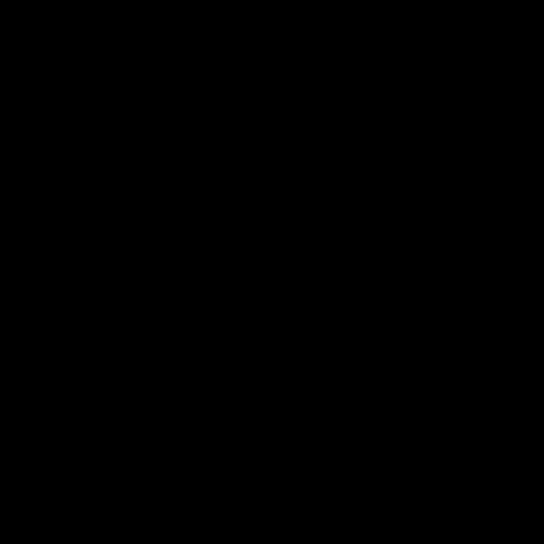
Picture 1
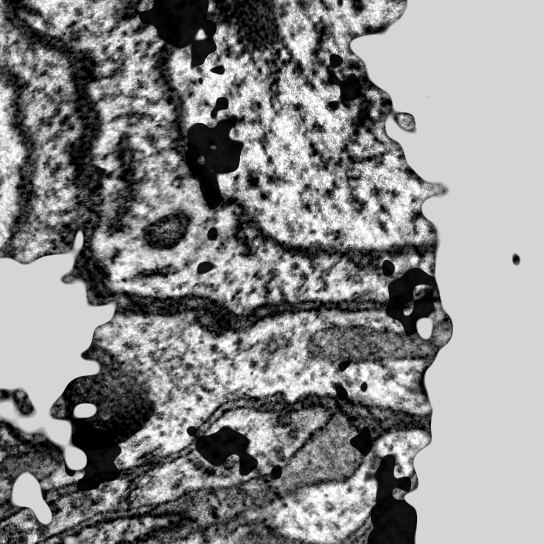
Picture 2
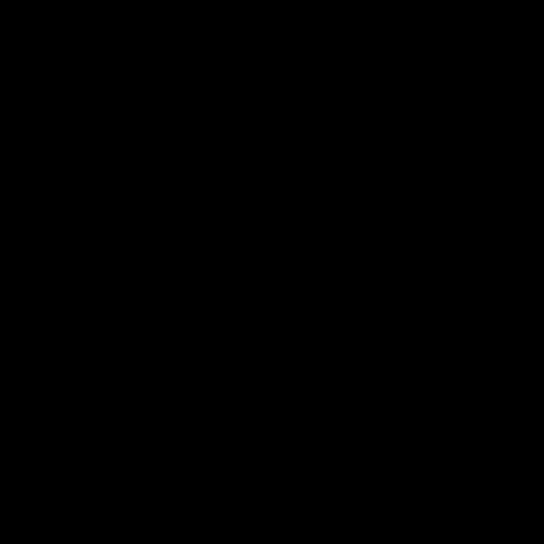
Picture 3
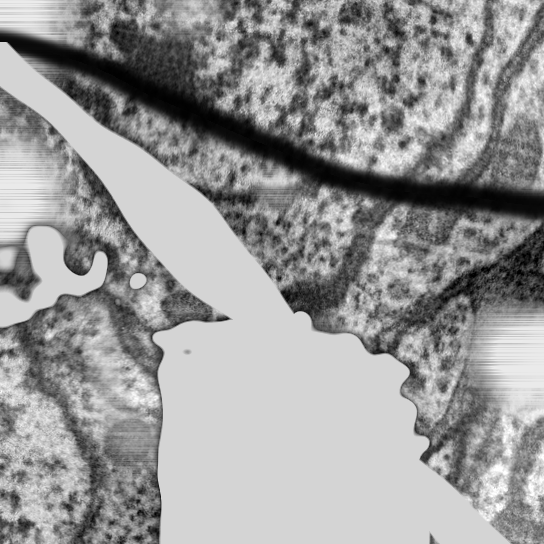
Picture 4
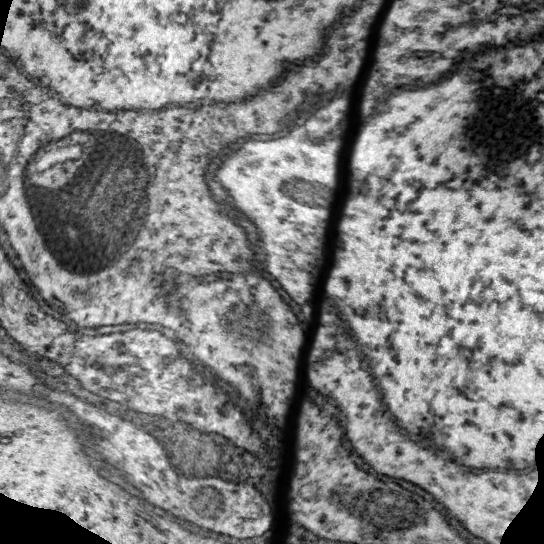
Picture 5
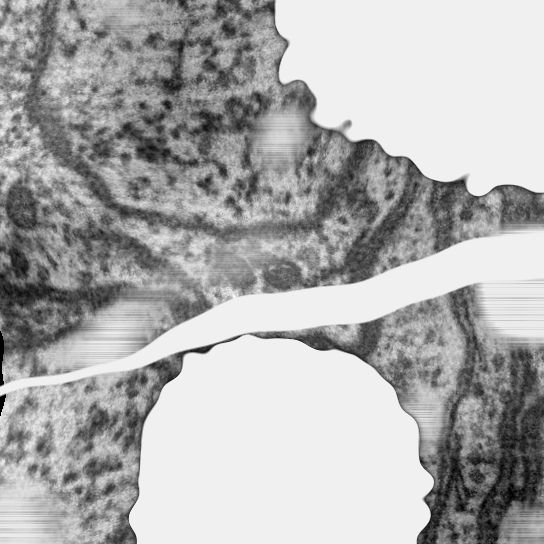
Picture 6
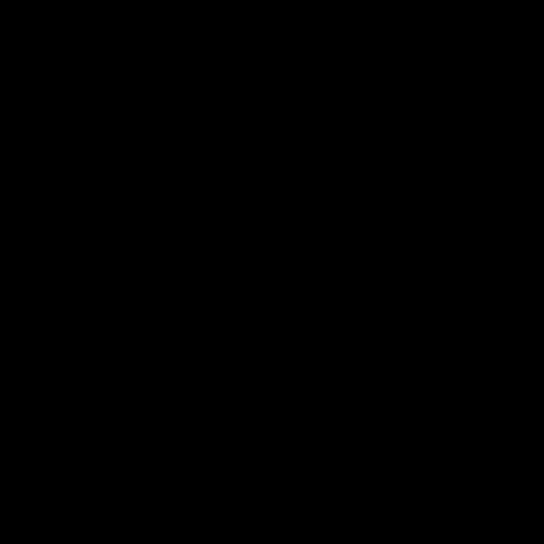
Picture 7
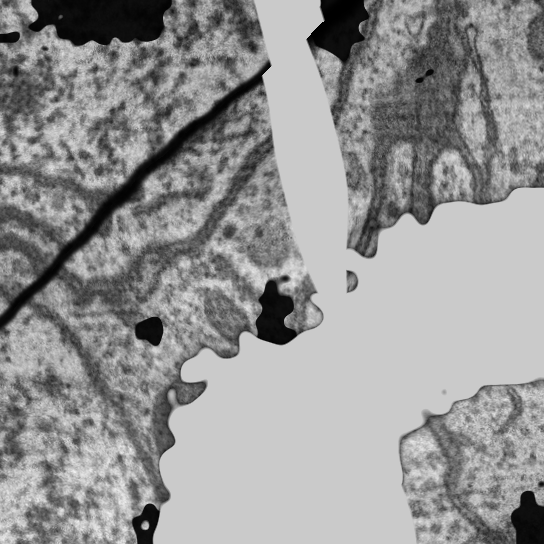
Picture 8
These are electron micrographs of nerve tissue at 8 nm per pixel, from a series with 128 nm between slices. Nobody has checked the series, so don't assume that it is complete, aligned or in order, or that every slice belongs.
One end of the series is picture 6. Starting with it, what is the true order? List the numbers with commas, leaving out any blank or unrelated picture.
6, 8, 5, 2, 4

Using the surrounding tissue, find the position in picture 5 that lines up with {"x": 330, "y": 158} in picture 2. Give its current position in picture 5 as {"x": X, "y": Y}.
{"x": 404, "y": 277}

